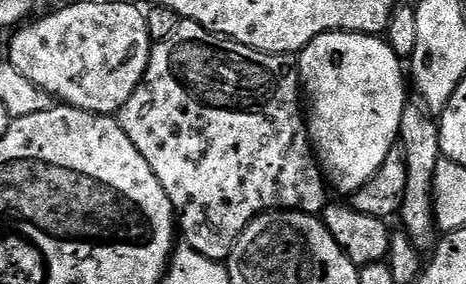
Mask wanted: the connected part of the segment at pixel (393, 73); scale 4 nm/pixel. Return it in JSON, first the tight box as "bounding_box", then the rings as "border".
{"bounding_box":[297,32,409,194],"border":[[[326,32],[313,38],[313,42],[298,53],[297,63],[301,92],[306,100],[307,135],[311,137],[315,159],[322,165],[323,175],[334,191],[336,188],[339,192],[354,194],[369,182],[369,178],[373,178],[373,174],[377,174],[381,162],[385,162],[391,149],[396,147],[401,114],[409,102],[405,68],[399,65],[402,64],[401,57],[386,39],[360,32]]]}

